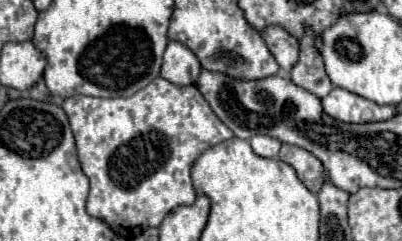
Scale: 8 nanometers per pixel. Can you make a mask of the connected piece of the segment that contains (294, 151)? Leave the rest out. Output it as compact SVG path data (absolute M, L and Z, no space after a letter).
M283 144L281 152L279 152L279 160L291 164L297 170L299 180L313 192L317 194L323 186L323 182L327 180L325 168L321 164L319 158L315 158L311 152L307 152L305 148L299 146L291 146L291 144Z

